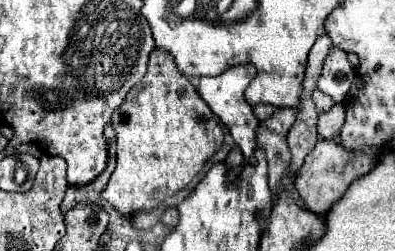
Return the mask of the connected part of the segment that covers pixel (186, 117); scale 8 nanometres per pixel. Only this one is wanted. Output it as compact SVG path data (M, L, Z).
M161 48L151 52L147 74L143 76L141 84L127 94L123 106L113 112L111 126L117 136L117 168L111 174L107 188L101 192L101 198L125 216L131 216L139 210L151 210L171 194L183 190L223 144L223 132L211 108L201 100L191 80L179 72L173 56Z

